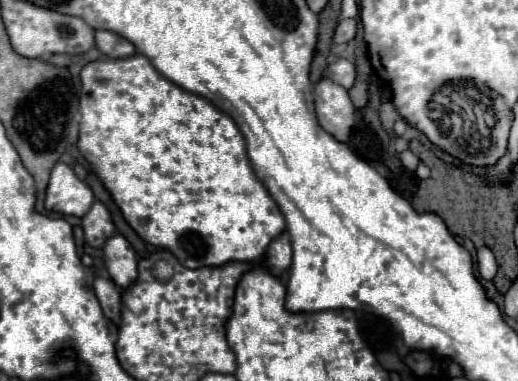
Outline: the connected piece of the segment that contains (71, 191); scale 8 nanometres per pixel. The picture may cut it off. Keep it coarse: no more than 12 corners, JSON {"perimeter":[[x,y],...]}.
{"perimeter":[[56,163],[44,207],[82,217],[92,189],[70,165]]}

